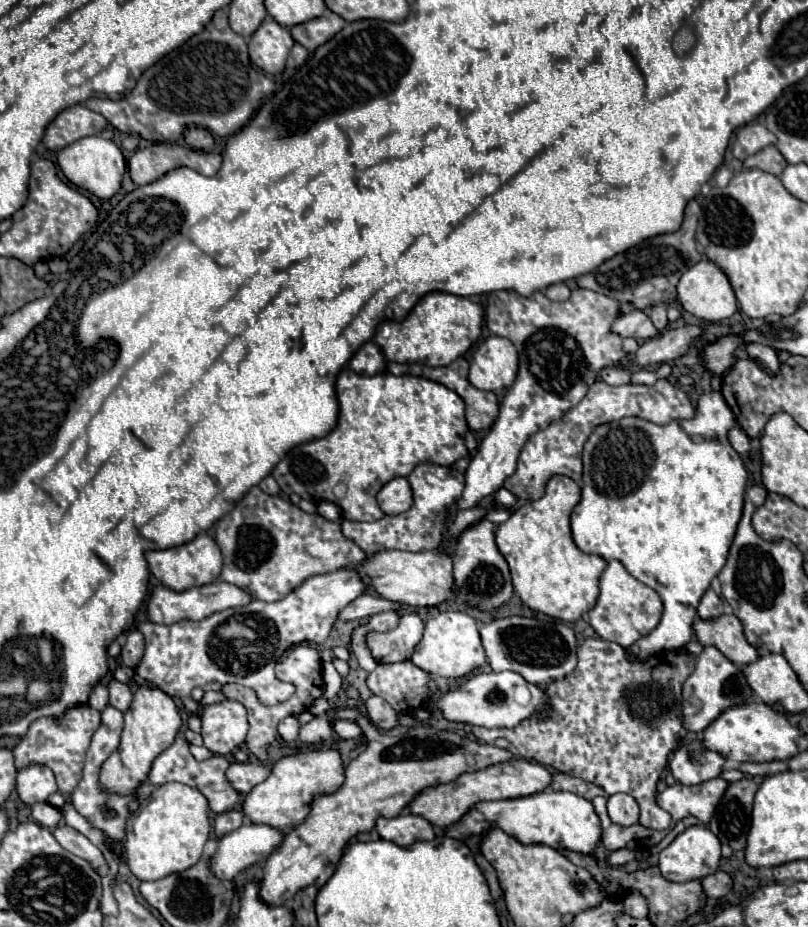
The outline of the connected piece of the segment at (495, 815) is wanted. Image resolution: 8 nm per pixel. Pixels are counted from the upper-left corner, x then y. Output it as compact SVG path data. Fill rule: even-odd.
M543 790L539 794L513 800L479 802L463 816L461 822L447 828L445 834L453 838L481 834L493 826L499 826L509 836L517 838L521 844L545 844L557 850L573 850L577 854L595 854L603 838L601 820L591 800L583 800L583 796L561 790Z

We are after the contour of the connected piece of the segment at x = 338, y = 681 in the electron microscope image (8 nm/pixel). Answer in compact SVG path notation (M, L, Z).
M323 662L323 696L331 700L333 696L337 696L341 686L343 686L343 678L335 670L335 666L331 662Z

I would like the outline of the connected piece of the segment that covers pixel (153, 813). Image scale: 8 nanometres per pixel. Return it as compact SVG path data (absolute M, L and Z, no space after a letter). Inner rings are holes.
M169 782L155 788L127 820L127 838L123 848L129 870L139 880L161 880L197 864L211 832L207 810L207 798L191 786Z

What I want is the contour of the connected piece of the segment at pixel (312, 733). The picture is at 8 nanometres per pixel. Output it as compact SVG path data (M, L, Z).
M315 716L311 722L301 726L301 740L311 746L327 746L333 742L333 720L323 716Z

